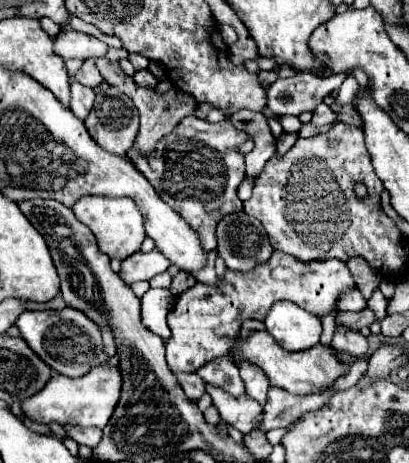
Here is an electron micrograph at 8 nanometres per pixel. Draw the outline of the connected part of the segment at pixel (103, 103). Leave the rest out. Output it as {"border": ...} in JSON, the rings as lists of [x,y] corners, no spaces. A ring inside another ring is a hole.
{"border":[[[109,86],[103,92],[97,92],[97,98],[93,102],[93,108],[89,112],[89,116],[85,118],[85,126],[89,130],[89,134],[93,136],[93,140],[107,152],[125,156],[125,152],[133,146],[137,130],[139,130],[139,114],[137,108],[133,104],[133,100],[119,92],[115,86]]]}

